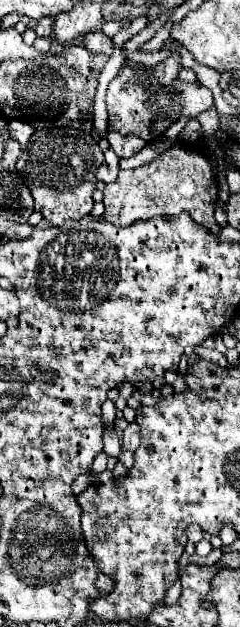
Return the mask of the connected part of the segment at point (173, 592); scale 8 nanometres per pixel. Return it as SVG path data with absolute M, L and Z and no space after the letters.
M177 579L173 585L169 585L169 589L165 591L165 597L163 597L163 605L165 607L171 607L177 603L177 599L181 597L181 579Z

